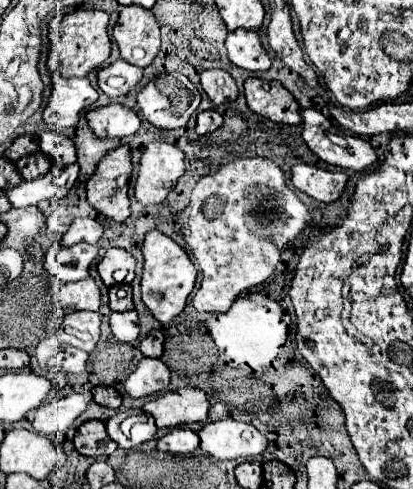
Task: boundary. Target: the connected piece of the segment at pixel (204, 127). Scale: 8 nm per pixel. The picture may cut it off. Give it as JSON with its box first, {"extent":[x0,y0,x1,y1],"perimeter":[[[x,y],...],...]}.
{"extent":[196,109,222,135],"perimeter":[[[214,109],[202,111],[198,115],[198,121],[196,121],[196,133],[206,135],[206,133],[216,131],[220,125],[222,125],[222,115],[218,111],[214,111]]]}

